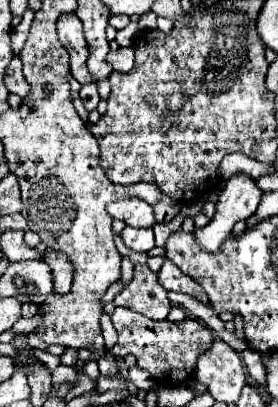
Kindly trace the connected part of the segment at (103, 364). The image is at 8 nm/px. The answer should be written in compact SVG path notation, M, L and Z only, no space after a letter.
M117 308L111 320L119 332L119 342L113 346L113 350L108 351L97 361L100 374L106 377L118 375L117 360L125 358L127 354L133 354L137 358L137 366L147 370L157 384L181 386L193 376L199 354L203 354L213 342L211 330L199 320L191 320L191 318L179 324L173 324L169 320L155 322L155 320L143 318L143 314L137 314L133 310Z

